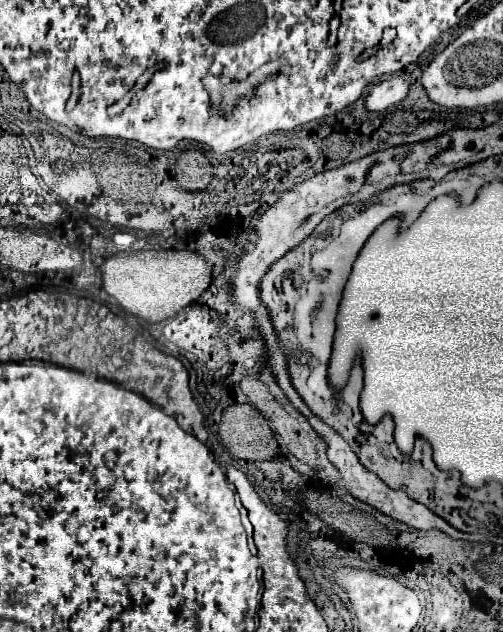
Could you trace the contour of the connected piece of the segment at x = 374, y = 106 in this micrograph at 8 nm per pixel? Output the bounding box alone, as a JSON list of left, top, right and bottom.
[366,76,410,110]

